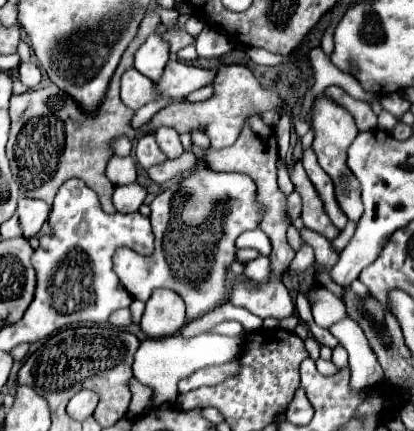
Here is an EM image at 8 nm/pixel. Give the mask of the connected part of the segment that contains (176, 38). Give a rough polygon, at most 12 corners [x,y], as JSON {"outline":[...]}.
{"outline":[[184,31],[164,33],[162,37],[172,45],[172,53],[195,42]]}

